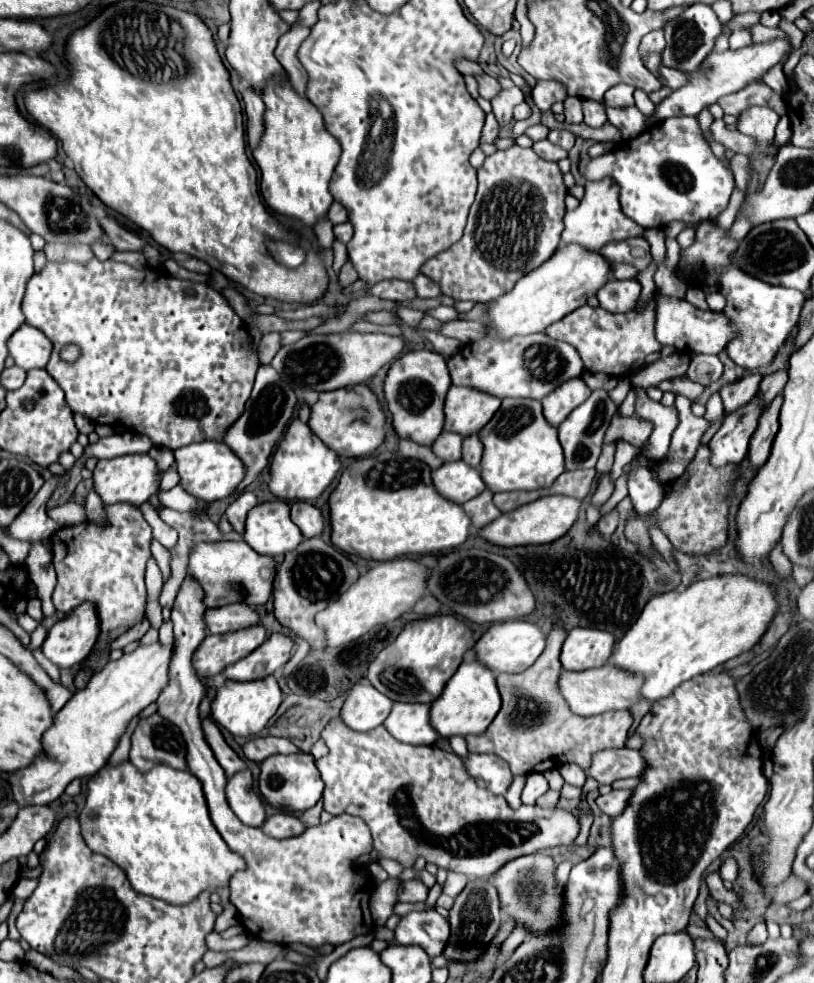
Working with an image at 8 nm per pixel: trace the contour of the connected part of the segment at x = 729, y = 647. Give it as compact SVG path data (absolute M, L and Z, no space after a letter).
M718 575L710 579L702 579L692 583L686 589L674 589L664 595L656 595L648 601L636 623L626 631L626 635L618 641L616 651L610 657L610 663L630 671L644 675L642 697L648 701L656 701L668 697L680 683L708 673L716 665L726 663L728 659L750 651L760 637L766 633L778 611L778 599L774 587L752 579L748 575Z

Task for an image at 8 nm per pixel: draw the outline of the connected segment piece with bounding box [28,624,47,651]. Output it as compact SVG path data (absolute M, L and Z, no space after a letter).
M40 624L37 629L30 634L31 642L28 647L29 650L36 650L39 649L44 642L45 638L47 636L47 631L43 627L42 624Z

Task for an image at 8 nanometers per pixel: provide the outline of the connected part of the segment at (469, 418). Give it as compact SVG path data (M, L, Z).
M452 385L444 403L444 431L460 433L462 437L478 433L492 419L498 407L500 399L488 393Z

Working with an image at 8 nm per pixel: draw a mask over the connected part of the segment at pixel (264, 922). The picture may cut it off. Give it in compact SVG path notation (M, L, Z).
M186 575L172 607L176 647L170 663L170 685L162 691L156 705L158 713L182 731L188 749L188 771L198 777L204 787L210 817L218 833L230 849L246 859L246 871L240 871L230 879L230 901L238 907L242 925L246 927L248 935L256 939L280 945L304 943L314 949L326 943L342 945L354 937L374 931L374 921L364 921L366 905L362 905L362 899L366 897L364 887L368 883L368 875L356 865L360 855L372 851L370 829L364 825L364 821L360 821L360 817L336 815L324 825L308 827L298 837L274 839L266 837L260 827L244 825L228 807L224 797L226 775L216 761L200 723L198 707L206 691L192 669L192 653L206 635L204 613L204 593L200 593L196 581L188 581Z

